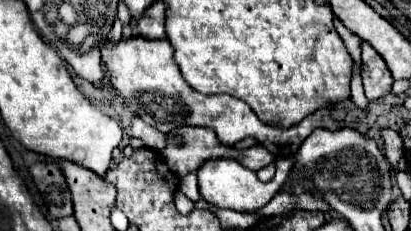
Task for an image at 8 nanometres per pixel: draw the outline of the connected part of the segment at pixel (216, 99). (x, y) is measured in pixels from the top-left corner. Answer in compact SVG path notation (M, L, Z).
M141 35L121 39L119 43L105 43L101 47L103 63L109 71L109 83L115 95L123 99L123 105L131 111L131 115L141 117L147 125L169 133L171 127L183 125L197 125L197 127L213 127L221 143L235 145L245 137L255 137L263 147L267 147L273 155L295 155L299 145L313 129L331 129L339 127L337 121L331 117L331 107L323 107L313 115L305 117L291 129L279 129L275 125L267 125L259 121L259 117L251 111L251 107L231 95L201 95L183 79L175 59L173 47L167 39L145 39Z

